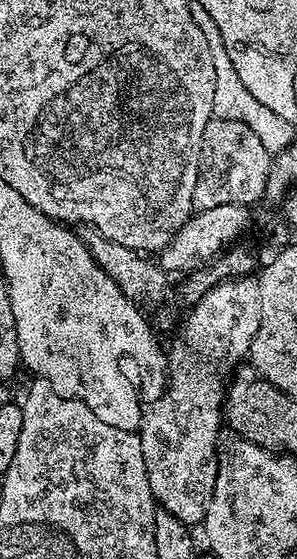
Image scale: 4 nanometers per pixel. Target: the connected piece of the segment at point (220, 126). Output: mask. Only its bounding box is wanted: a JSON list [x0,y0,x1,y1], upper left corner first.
[192,119,273,210]

